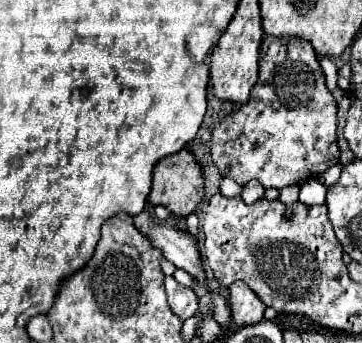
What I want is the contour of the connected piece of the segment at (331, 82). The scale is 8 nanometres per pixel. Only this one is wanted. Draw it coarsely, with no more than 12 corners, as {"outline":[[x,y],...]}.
{"outline":[[319,59],[327,89],[337,87],[337,67],[331,59]]}

